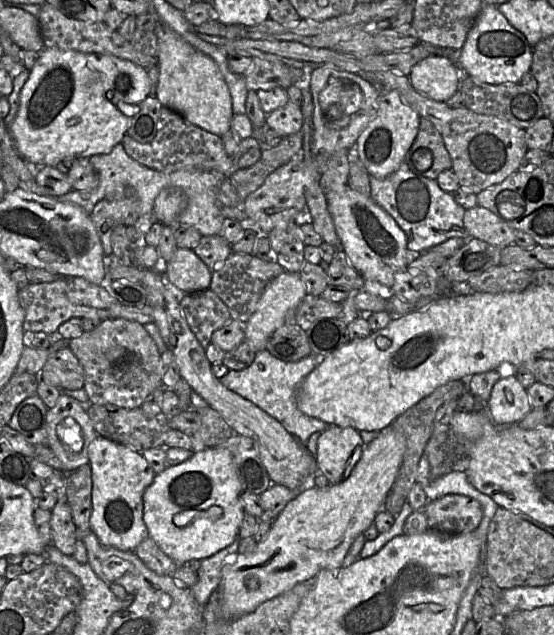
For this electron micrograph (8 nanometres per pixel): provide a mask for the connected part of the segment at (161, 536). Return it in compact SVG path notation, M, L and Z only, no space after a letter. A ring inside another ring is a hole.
M211 447L193 452L183 463L168 466L157 474L143 493L143 520L160 549L179 566L191 559L203 560L230 546L236 537L245 513L241 501L241 484L230 451Z

